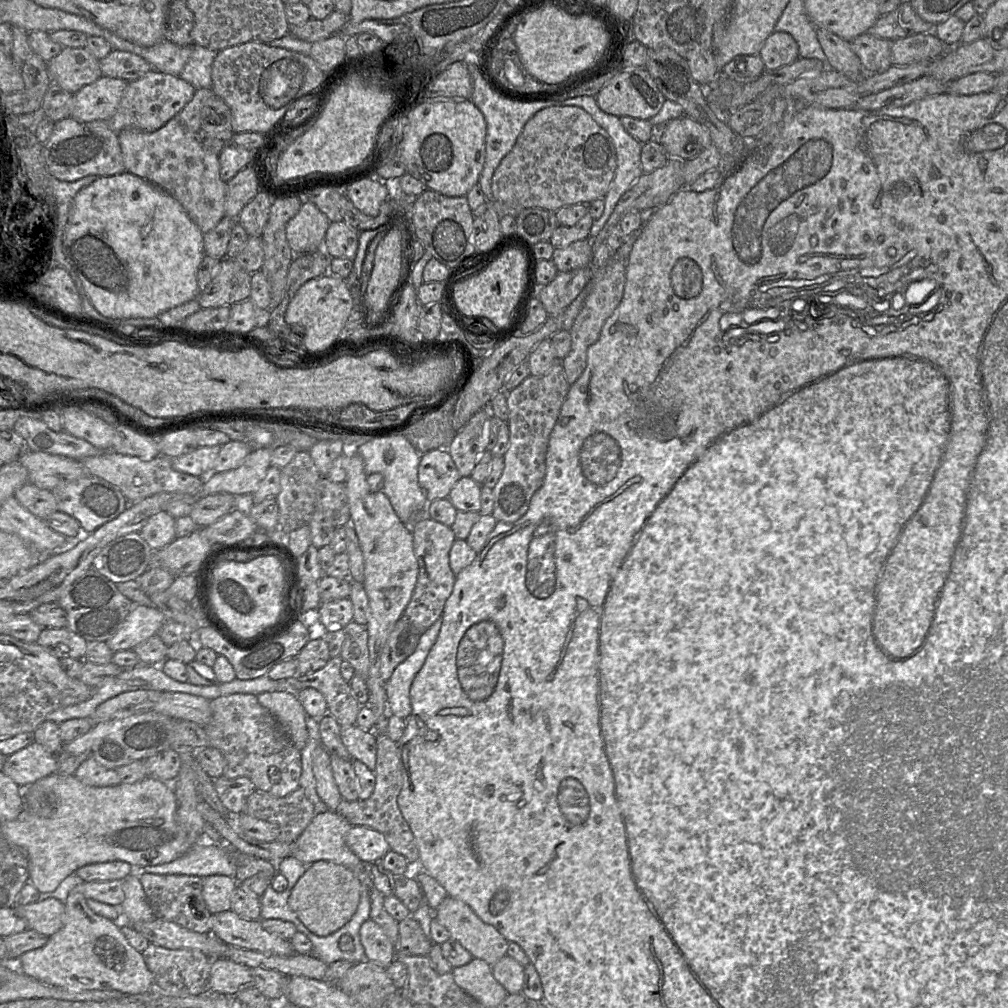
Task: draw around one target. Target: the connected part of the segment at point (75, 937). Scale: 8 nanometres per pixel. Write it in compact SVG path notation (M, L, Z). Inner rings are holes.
M74 886L65 900L64 923L47 943L24 953L15 965L23 974L43 983L72 991L117 990L124 994L141 994L154 990L154 977L148 969L142 953L133 948L120 931L119 922L94 913L87 905L85 896Z

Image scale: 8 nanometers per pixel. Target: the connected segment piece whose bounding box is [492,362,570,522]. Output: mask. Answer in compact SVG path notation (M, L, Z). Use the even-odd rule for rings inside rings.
M561 362L542 376L529 376L507 393L509 447L503 456L503 472L493 488L493 513L498 522L515 522L529 509L534 493L546 473L546 453L550 433L558 419L570 385Z

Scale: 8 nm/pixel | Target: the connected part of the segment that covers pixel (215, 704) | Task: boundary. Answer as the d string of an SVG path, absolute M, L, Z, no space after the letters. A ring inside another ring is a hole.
M235 693L210 700L212 717L204 726L210 746L220 750L226 759L223 777L247 777L256 790L274 797L284 797L300 787L301 751L284 733L276 718L262 705L257 696Z

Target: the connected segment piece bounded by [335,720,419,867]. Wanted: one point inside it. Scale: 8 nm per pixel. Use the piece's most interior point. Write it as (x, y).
(380, 812)

